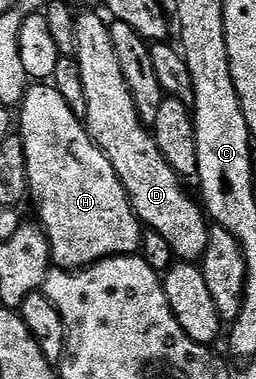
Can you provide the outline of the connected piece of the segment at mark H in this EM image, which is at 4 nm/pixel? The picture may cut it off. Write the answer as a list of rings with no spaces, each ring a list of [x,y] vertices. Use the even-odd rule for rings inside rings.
[[[32,84],[28,88],[22,105],[17,109],[17,133],[25,147],[29,197],[35,200],[38,224],[47,235],[51,260],[58,268],[68,271],[86,269],[106,257],[126,257],[140,252],[145,229],[133,211],[117,171],[113,171],[107,156],[88,135],[84,122],[73,115],[69,103],[61,99],[54,84]]]

